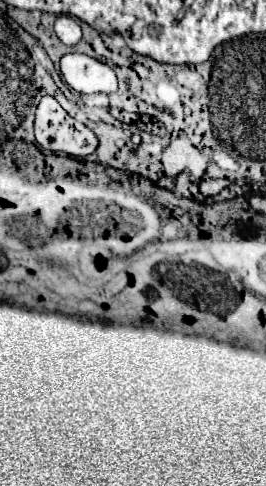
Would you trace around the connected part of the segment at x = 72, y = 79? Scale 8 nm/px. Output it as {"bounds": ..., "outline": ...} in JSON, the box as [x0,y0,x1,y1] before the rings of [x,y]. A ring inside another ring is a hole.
{"bounds":[60,52,118,94],"outline":[[[68,52],[60,58],[60,72],[64,82],[82,94],[112,94],[118,88],[114,70],[86,54]]]}

